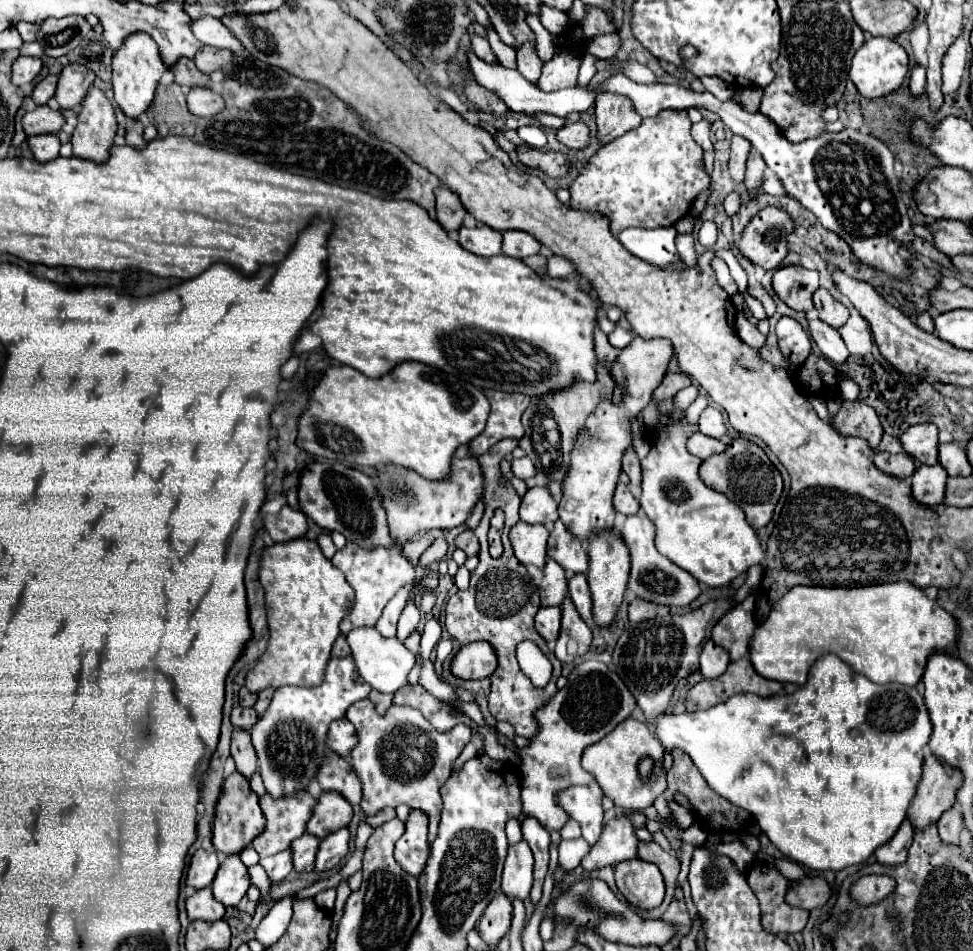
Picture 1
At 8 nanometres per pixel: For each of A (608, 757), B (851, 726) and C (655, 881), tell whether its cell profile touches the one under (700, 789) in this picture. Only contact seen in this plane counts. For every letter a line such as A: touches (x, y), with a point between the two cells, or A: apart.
A: touches (664, 791)
B: touches (709, 785)
C: apart

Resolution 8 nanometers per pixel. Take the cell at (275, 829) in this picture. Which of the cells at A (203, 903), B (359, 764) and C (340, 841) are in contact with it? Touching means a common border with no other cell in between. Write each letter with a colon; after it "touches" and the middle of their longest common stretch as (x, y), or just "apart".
A: apart
B: apart
C: apart

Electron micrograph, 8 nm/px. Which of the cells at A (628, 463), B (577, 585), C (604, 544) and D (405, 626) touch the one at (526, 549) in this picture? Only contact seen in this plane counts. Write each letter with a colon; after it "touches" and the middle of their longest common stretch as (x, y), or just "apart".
A: apart
B: apart
C: apart
D: apart

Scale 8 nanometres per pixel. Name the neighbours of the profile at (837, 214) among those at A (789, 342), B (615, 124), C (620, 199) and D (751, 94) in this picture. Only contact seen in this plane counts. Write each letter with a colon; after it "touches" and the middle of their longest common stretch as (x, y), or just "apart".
A: apart
B: touches (627, 97)
C: touches (665, 109)
D: touches (743, 107)

